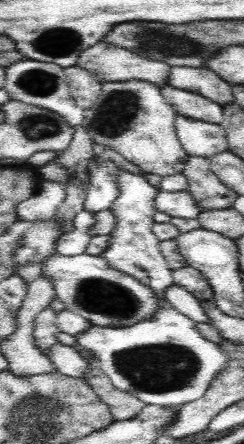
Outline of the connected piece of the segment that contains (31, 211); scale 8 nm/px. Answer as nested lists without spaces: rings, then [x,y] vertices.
[[[41,178],[38,189],[33,197],[22,201],[17,205],[17,220],[43,221],[51,219],[57,213],[57,207],[67,197],[64,185]]]

